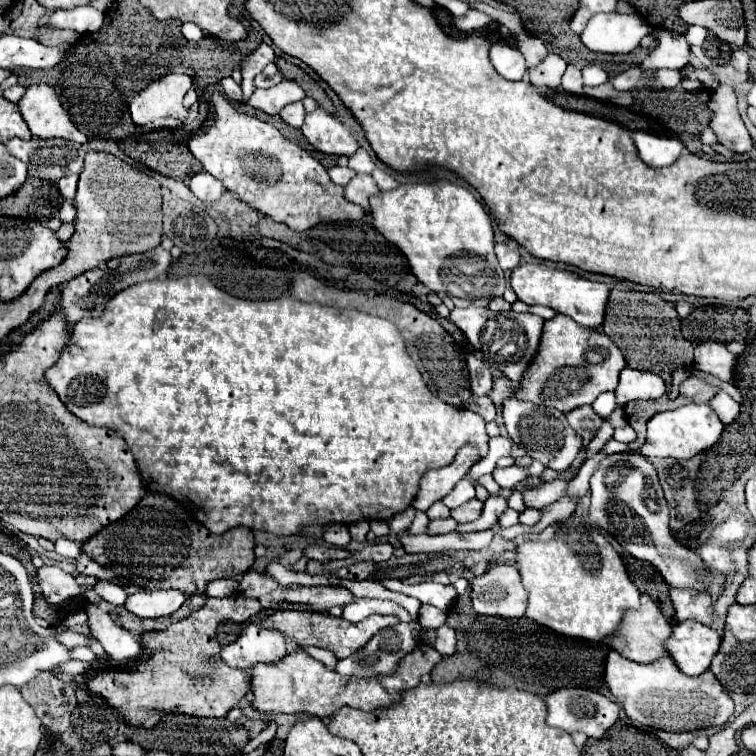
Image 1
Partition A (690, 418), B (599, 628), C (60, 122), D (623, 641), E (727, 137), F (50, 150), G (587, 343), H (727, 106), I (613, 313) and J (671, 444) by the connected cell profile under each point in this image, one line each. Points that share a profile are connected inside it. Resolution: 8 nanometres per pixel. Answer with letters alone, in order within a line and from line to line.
A J
B
C
D
E H
F
G
I

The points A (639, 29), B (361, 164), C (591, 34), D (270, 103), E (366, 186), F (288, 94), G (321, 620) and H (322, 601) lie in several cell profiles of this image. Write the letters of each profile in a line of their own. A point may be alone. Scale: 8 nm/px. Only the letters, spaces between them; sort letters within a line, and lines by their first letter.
A C
B
D F
E
G
H

